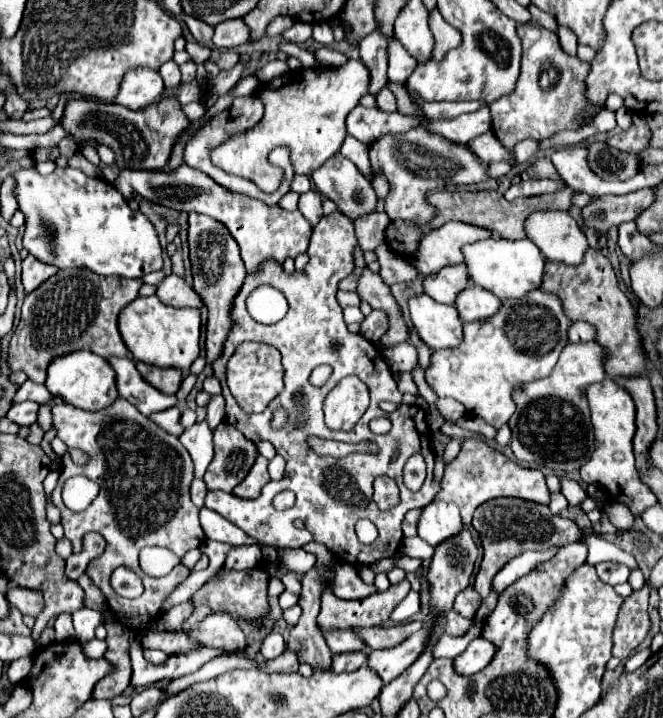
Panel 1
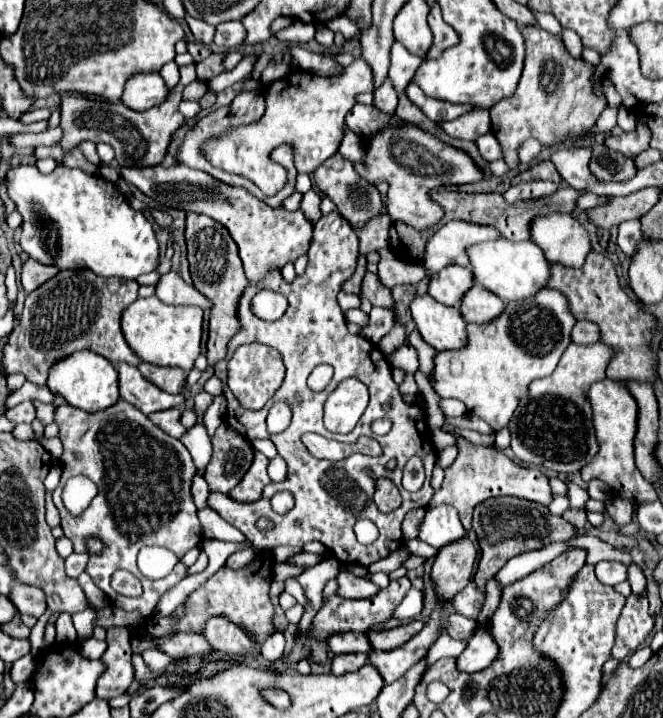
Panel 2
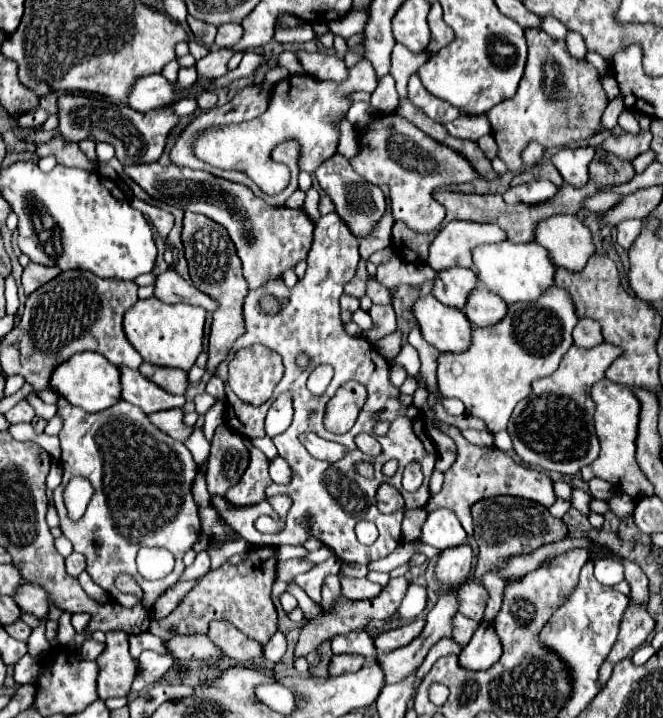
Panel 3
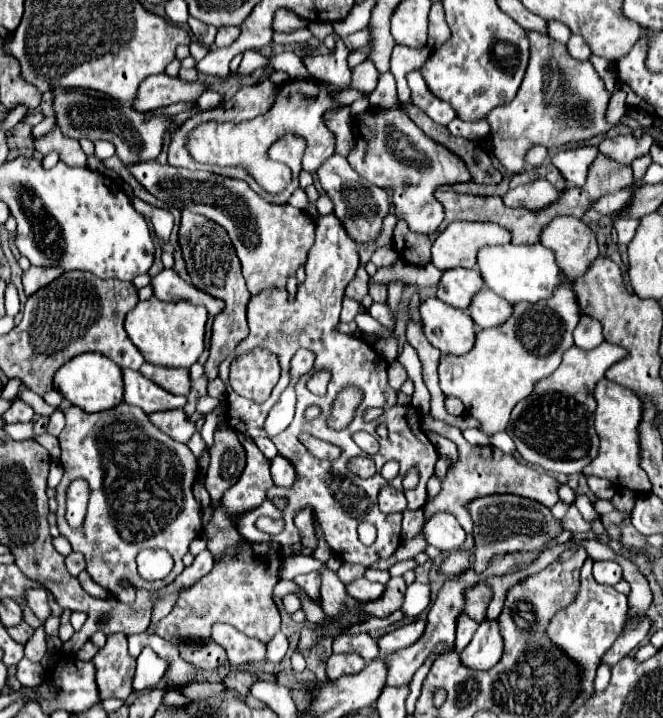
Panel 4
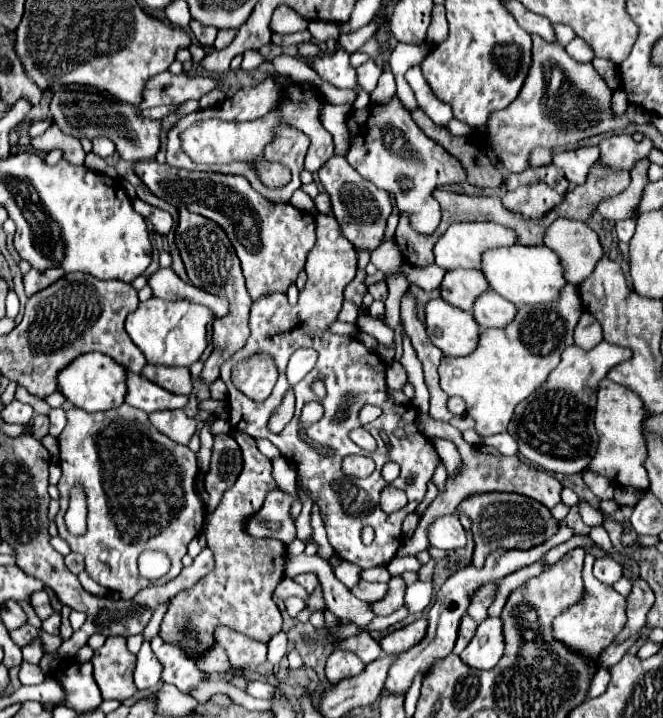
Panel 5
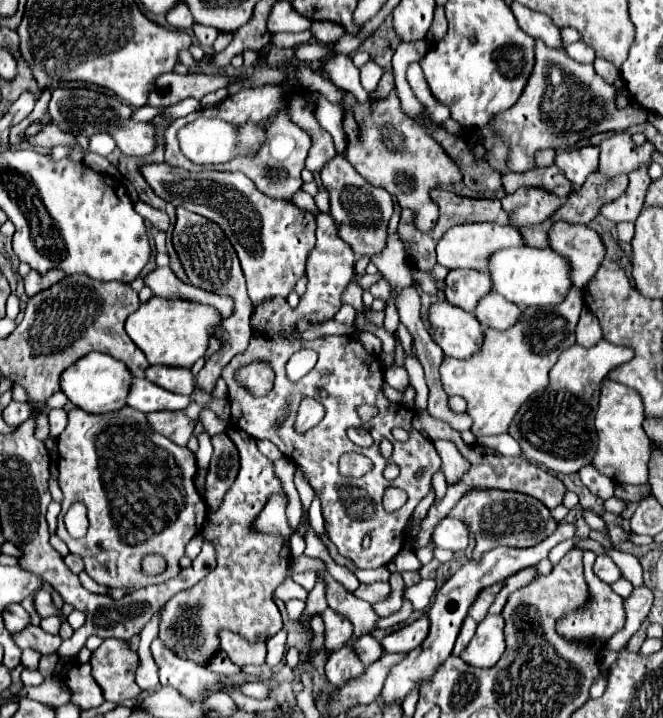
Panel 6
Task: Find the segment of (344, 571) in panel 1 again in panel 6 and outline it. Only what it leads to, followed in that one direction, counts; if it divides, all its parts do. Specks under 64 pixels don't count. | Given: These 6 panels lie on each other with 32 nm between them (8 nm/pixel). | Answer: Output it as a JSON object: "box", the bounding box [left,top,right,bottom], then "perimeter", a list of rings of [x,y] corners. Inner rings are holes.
{"box":[354,582,390,604],"perimeter":[[[386,582],[360,584],[360,586],[354,590],[354,596],[356,596],[356,598],[366,600],[366,602],[370,602],[370,604],[384,600],[388,594],[390,594],[390,584],[386,584]]]}

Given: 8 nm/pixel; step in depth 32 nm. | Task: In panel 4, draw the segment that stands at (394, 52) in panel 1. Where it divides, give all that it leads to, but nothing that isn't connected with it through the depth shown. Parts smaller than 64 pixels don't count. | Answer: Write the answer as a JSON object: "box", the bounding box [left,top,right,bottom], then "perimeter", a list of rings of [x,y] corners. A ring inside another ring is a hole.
{"box":[390,44,428,102],"perimeter":[[[400,44],[394,46],[390,72],[392,72],[394,78],[396,78],[400,102],[410,102],[410,92],[408,92],[408,84],[406,84],[408,72],[422,68],[422,64],[424,64],[426,60],[428,60],[428,56],[418,56],[418,52],[412,50],[412,48],[406,48],[406,46],[400,46]]]}

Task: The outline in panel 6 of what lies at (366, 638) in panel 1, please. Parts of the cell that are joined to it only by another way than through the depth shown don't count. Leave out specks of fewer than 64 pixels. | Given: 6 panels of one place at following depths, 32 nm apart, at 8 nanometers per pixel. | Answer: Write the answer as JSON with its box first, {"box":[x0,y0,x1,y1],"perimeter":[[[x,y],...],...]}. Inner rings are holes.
{"box":[382,618,428,652],"perimeter":[[[418,618],[416,622],[394,631],[394,634],[388,634],[382,640],[382,648],[384,652],[410,652],[412,648],[422,644],[426,634],[428,634],[428,618]]]}

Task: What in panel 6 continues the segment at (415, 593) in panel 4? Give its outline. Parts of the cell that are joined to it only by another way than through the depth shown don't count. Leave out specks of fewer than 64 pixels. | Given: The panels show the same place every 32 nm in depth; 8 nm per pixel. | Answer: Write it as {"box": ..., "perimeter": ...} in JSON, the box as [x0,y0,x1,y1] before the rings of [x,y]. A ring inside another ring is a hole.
{"box":[406,580,436,612],"perimeter":[[[420,580],[418,584],[414,584],[412,588],[406,590],[406,600],[412,604],[414,612],[422,612],[430,604],[430,598],[432,598],[434,590],[436,590],[434,580]]]}

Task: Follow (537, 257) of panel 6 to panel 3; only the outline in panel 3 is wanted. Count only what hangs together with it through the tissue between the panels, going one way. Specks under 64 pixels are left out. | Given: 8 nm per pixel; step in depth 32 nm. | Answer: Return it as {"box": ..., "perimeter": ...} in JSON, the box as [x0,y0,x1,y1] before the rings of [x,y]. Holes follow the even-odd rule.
{"box":[472,240,554,302],"perimeter":[[[504,240],[498,244],[482,244],[472,250],[472,262],[478,280],[506,302],[536,300],[554,280],[554,264],[548,258],[548,252],[536,242],[512,244],[510,240]]]}

